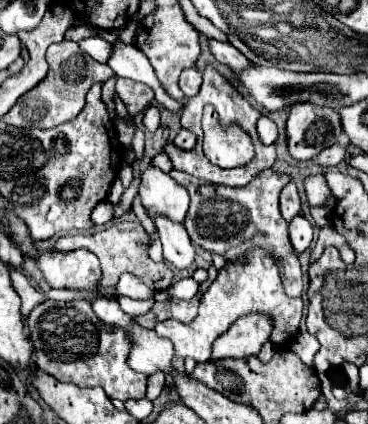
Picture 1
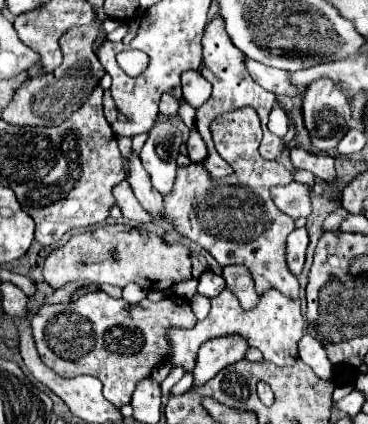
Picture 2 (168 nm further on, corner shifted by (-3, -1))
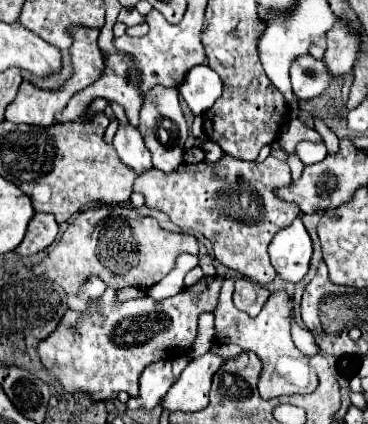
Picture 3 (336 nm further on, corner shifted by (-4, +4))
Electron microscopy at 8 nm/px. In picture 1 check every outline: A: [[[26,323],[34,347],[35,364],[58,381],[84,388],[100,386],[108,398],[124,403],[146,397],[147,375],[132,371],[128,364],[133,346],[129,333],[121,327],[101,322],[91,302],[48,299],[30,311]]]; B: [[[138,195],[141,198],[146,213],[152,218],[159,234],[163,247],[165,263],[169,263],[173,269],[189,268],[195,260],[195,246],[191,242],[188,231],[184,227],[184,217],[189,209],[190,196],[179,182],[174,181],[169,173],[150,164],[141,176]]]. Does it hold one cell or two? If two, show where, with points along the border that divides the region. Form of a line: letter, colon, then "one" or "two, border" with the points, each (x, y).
A: one
B: two, border (152, 218), (156, 214), (162, 214), (182, 223)

